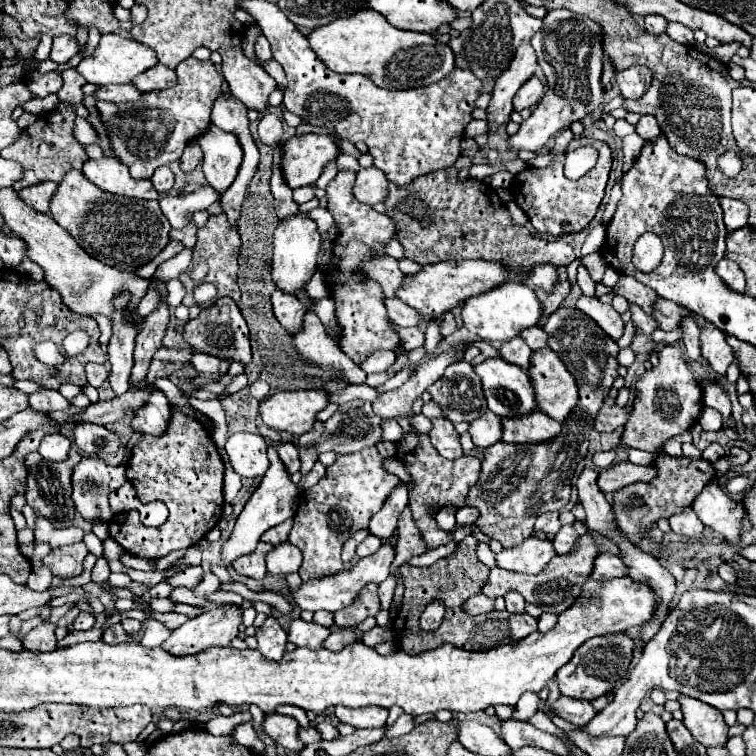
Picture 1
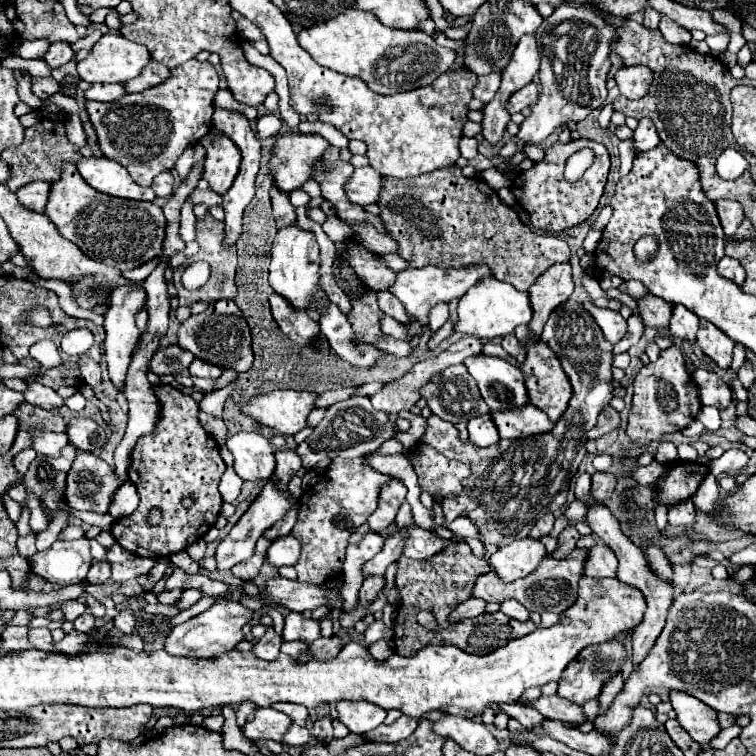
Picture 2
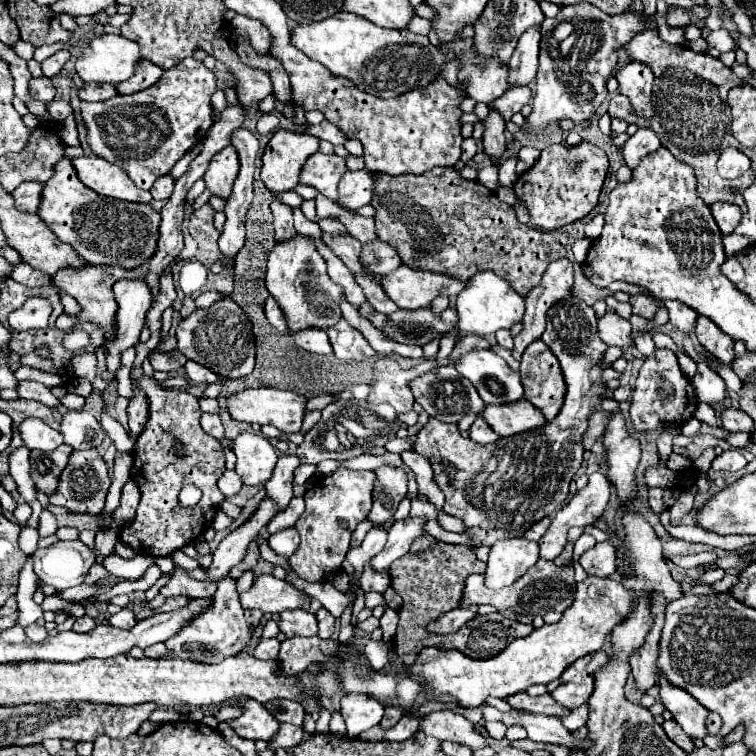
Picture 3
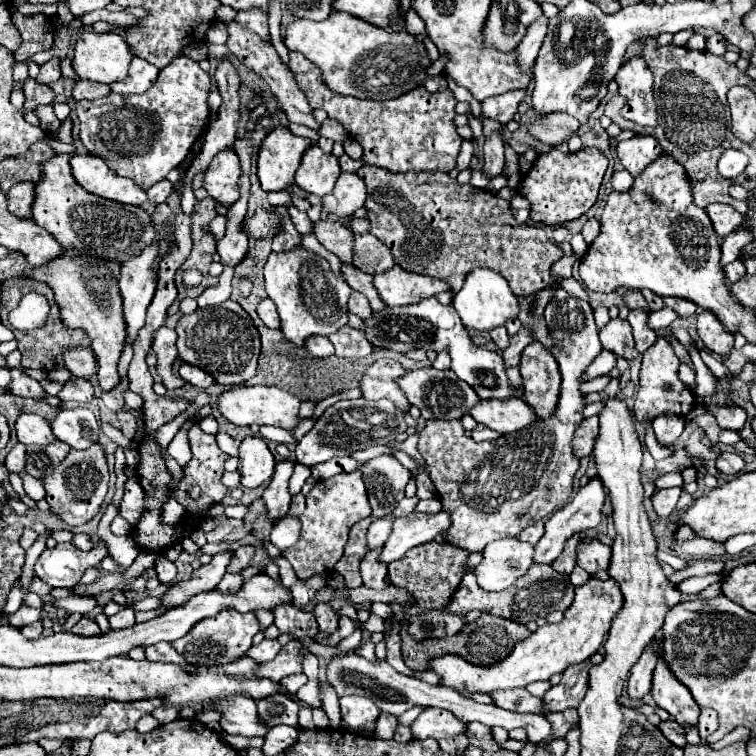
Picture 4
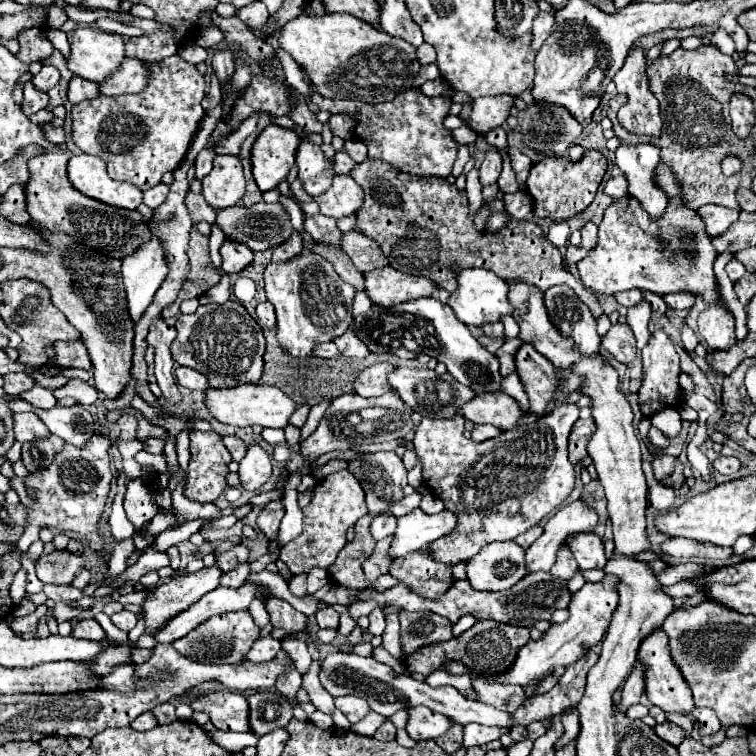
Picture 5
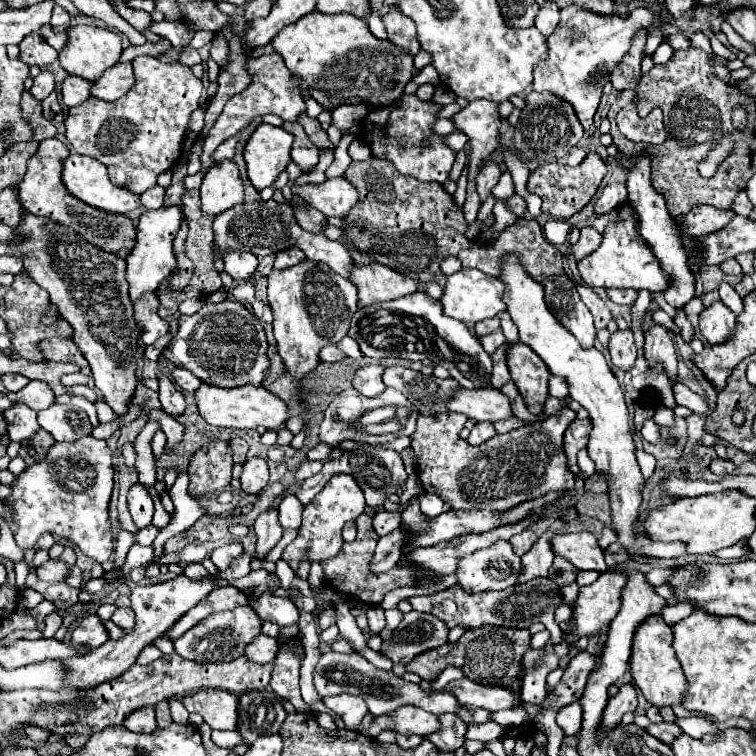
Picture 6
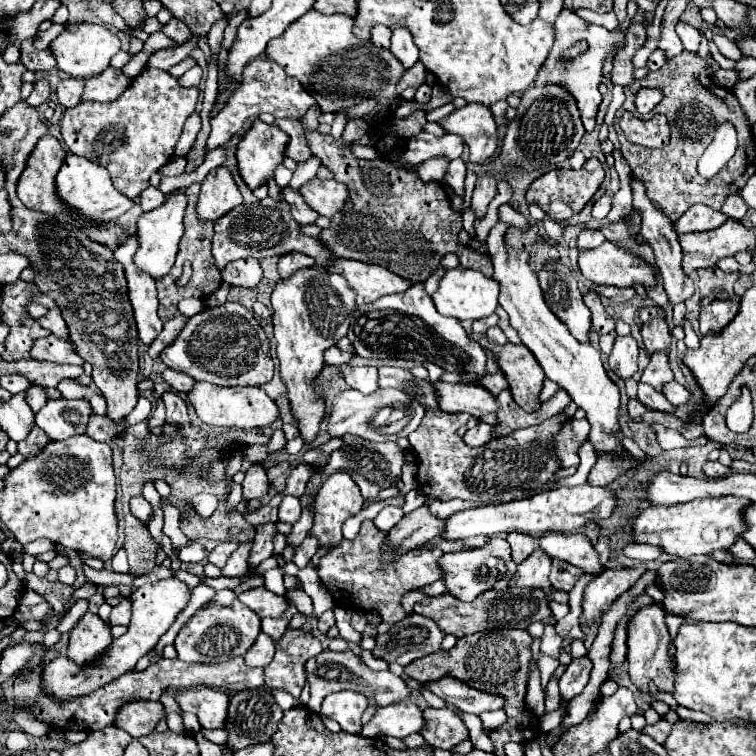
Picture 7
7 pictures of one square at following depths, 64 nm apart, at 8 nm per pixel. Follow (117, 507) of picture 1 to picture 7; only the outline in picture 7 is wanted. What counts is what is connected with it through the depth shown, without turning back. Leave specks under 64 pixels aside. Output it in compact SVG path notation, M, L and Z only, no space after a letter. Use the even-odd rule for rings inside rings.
M134 496L132 500L130 500L130 510L132 510L132 514L138 518L138 520L146 520L148 516L150 516L150 510L152 510L152 506L146 502L146 498L144 496Z

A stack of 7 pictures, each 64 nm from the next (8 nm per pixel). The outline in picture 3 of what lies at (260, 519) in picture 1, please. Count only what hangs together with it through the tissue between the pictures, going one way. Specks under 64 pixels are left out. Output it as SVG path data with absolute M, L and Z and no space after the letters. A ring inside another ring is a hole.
M264 498L260 508L252 514L252 518L244 526L240 526L236 532L228 534L220 542L220 546L214 550L214 560L206 568L208 578L214 580L214 582L224 578L228 574L228 570L244 558L244 552L246 552L248 544L258 536L260 528L266 526L268 520L272 520L272 516L276 516L276 514L278 514L276 504L272 504L268 498Z

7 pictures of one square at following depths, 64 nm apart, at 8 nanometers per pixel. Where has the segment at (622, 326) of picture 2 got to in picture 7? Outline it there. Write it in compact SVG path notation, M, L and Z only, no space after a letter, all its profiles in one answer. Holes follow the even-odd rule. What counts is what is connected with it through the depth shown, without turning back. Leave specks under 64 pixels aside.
M618 336L608 356L610 368L618 378L628 380L638 372L638 344L632 336Z

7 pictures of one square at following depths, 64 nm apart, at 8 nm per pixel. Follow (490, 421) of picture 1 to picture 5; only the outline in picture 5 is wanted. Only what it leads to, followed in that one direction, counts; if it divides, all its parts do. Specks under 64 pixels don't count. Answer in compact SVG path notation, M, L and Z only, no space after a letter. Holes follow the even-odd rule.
M476 424L474 430L472 430L472 440L474 442L484 442L484 440L490 440L498 434L500 434L500 430L492 424Z

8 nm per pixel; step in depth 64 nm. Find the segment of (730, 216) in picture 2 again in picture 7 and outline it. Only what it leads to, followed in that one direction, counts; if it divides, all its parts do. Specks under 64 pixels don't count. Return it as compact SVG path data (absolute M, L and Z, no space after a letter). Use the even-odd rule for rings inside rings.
M696 204L692 208L688 208L688 212L682 214L680 220L674 222L674 230L678 234L686 234L686 232L704 232L708 228L718 228L720 224L724 224L728 220L726 214L712 210L704 204Z

